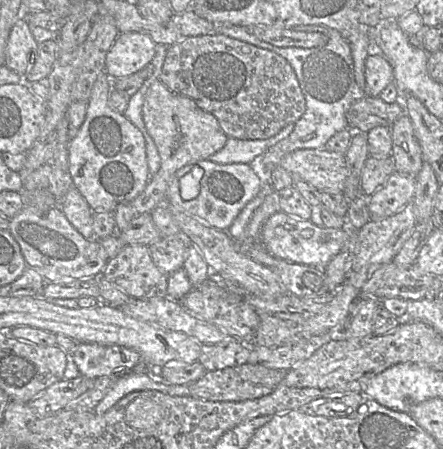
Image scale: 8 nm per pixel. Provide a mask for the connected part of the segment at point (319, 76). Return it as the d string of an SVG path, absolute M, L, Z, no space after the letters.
M217 25L215 33L247 42L254 46L272 51L285 58L292 66L305 97L305 112L294 124L292 133L270 147L262 156L257 157L251 164L261 174L277 166L287 154L300 149L321 149L337 132L348 127L346 113L352 102L357 98L357 84L355 81L353 58L349 43L341 34L330 27L323 26L327 42L322 47L276 47L258 39L249 33L245 27L236 25Z

